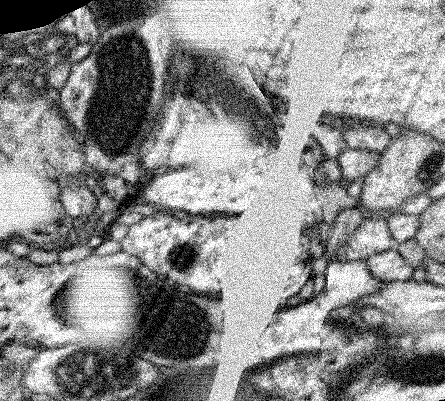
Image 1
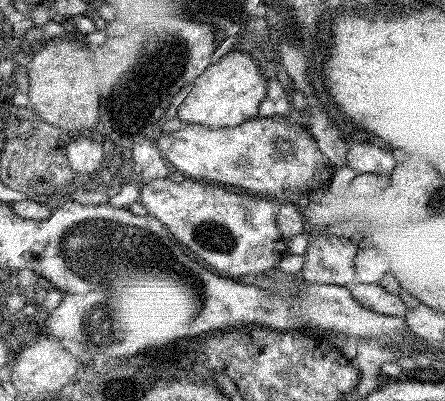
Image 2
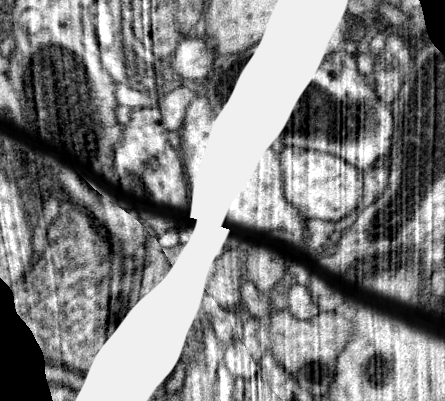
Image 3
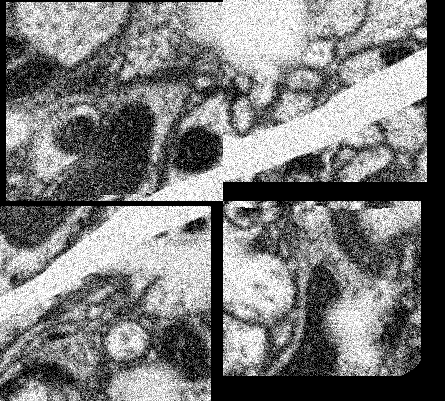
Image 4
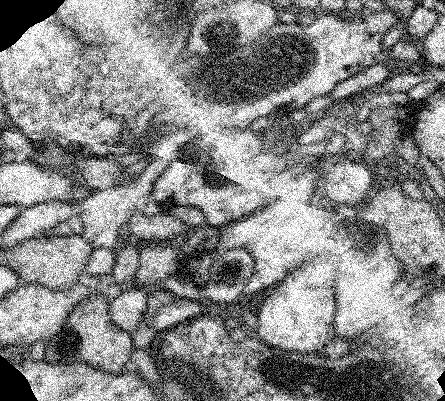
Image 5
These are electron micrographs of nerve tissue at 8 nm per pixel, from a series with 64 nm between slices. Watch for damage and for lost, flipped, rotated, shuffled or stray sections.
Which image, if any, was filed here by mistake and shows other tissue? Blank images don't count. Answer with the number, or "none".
none

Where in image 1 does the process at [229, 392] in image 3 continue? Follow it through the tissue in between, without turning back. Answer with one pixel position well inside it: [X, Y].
[389, 266]

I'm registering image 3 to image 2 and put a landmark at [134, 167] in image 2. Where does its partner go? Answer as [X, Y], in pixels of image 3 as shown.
[164, 95]

